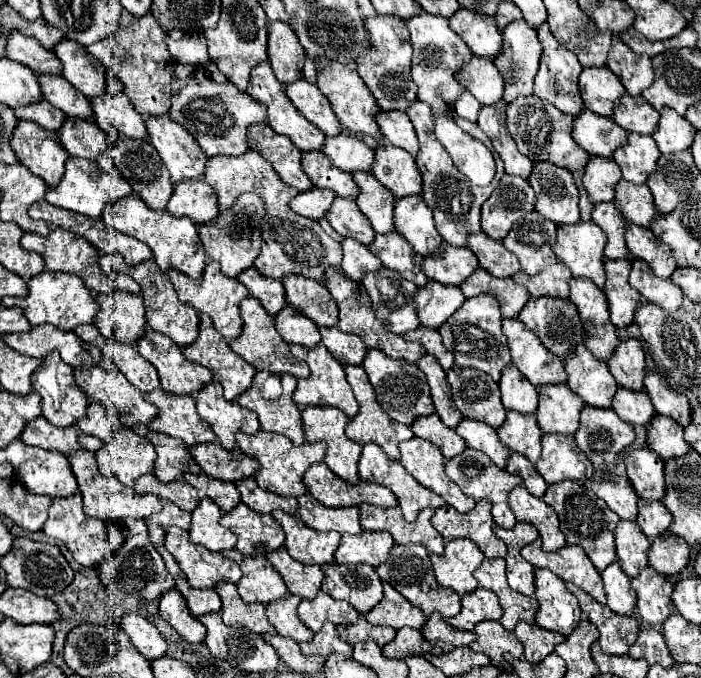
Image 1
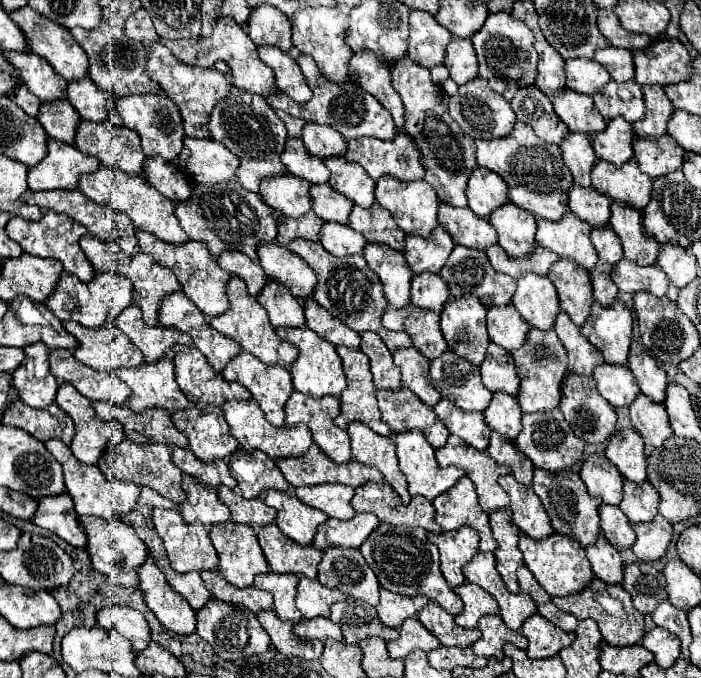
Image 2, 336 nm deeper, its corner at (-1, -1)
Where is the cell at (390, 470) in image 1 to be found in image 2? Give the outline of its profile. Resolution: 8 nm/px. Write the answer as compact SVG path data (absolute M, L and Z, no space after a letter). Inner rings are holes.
M354 424L348 426L348 434L350 434L350 442L352 442L352 454L354 460L366 466L374 466L378 468L386 482L396 490L396 494L402 498L402 502L410 502L410 494L408 494L408 482L398 466L398 458L396 458L396 446L392 438L382 438L378 434L374 434L368 426L362 424Z

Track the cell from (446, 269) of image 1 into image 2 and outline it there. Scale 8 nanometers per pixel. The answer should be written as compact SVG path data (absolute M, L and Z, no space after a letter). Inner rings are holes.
M438 226L428 238L406 236L406 262L414 274L438 274L454 248L452 238Z

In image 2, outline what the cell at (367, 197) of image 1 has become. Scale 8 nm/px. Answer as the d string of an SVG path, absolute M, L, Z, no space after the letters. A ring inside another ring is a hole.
M342 156L330 158L324 162L330 170L330 186L340 194L348 196L362 208L370 208L374 204L374 186L376 182L362 170L362 166L354 166L346 162Z

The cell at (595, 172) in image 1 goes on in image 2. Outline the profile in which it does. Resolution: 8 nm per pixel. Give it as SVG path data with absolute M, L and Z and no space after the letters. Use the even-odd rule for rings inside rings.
M570 134L566 142L560 144L560 150L566 166L574 176L574 182L578 186L590 186L592 184L590 172L592 172L592 166L598 162L598 156L592 148L590 138L586 134Z

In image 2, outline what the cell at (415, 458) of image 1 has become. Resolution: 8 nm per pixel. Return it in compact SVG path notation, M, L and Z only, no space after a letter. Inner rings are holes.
M410 430L410 432L400 432L396 434L396 452L400 460L400 470L406 474L408 480L408 492L412 496L424 496L428 500L434 500L442 492L450 490L456 486L456 482L464 476L464 470L450 466L450 468L440 468L436 458L434 458L434 448L426 442L420 430Z

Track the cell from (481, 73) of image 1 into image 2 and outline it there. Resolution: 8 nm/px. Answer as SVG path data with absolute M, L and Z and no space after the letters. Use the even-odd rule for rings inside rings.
M462 38L450 40L450 46L446 48L446 68L450 70L450 78L456 84L470 82L478 76L478 62L470 40Z

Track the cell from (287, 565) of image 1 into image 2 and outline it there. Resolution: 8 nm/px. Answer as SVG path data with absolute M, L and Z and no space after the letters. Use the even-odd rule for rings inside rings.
M276 524L258 530L260 548L276 574L304 574L306 578L316 578L316 566L322 560L322 552L312 546L298 546L286 538Z

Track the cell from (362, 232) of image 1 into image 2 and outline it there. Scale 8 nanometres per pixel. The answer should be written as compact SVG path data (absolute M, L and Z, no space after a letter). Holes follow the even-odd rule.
M318 184L312 186L312 210L326 222L338 222L348 224L348 218L352 214L354 202L340 192L336 192L330 184Z

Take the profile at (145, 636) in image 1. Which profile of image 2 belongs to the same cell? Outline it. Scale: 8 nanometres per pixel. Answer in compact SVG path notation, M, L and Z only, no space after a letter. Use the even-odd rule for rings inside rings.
M106 606L96 614L96 620L104 628L114 628L118 634L122 634L126 640L130 640L132 648L136 652L142 652L152 636L150 636L150 626L142 612L128 608L128 606Z

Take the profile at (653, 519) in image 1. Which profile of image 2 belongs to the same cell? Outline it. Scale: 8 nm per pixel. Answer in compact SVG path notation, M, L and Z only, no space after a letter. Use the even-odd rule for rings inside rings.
M624 482L624 498L620 502L622 512L628 516L632 524L650 522L660 508L660 494L650 486L650 482L642 486L634 486L634 482Z

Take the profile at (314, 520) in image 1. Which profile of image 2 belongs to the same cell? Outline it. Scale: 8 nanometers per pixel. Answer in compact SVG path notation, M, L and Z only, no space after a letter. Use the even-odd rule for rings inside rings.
M338 484L302 486L302 488L296 488L296 496L304 504L308 504L316 510L322 510L330 518L350 520L356 514L356 510L350 506L350 500L354 496L354 488L350 488L350 486L338 486Z

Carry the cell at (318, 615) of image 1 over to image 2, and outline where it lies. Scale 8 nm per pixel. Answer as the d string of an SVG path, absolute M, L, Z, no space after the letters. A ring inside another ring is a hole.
M300 578L298 584L298 596L296 596L296 606L302 612L304 618L318 618L330 616L330 606L336 602L344 602L346 594L338 590L330 590L322 586L318 580L310 578Z

